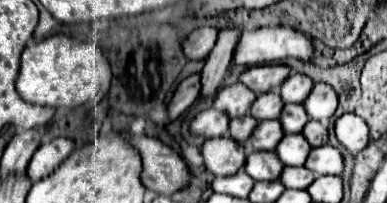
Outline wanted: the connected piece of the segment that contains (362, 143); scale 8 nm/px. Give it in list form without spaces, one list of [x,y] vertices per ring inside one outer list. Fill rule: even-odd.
[[[348,113],[336,119],[334,131],[340,145],[344,145],[352,155],[360,153],[368,145],[368,125],[358,115]]]

